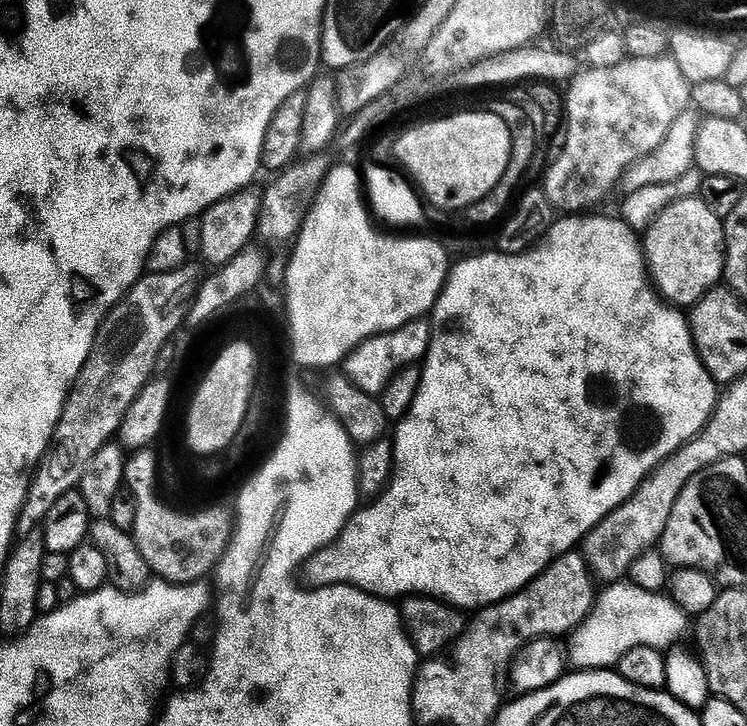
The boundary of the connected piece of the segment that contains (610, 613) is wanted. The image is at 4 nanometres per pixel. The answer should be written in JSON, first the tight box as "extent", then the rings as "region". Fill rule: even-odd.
{"extent":[570,582,690,670],"region":[[[612,582],[596,597],[596,605],[579,628],[571,633],[570,660],[580,670],[608,670],[619,665],[626,650],[650,646],[668,650],[690,624],[689,617],[671,595],[640,589],[631,582]]]}

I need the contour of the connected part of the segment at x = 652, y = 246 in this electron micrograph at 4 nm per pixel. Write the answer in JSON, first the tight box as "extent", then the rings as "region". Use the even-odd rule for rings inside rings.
{"extent":[642,195,724,309],"region":[[[699,195],[685,196],[658,214],[647,232],[642,236],[644,263],[648,265],[649,277],[661,297],[667,303],[681,309],[691,309],[707,292],[721,283],[724,276],[724,221],[702,202]]]}

